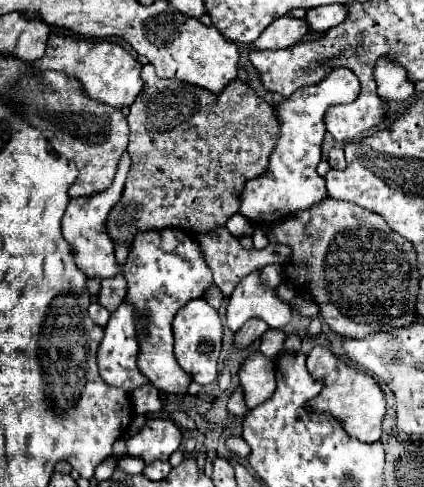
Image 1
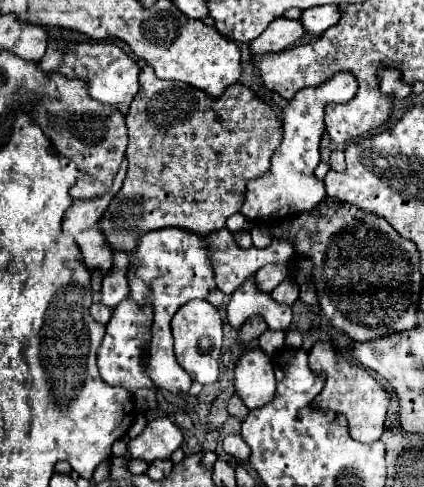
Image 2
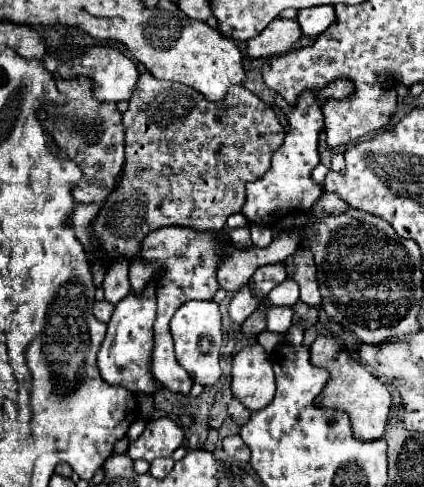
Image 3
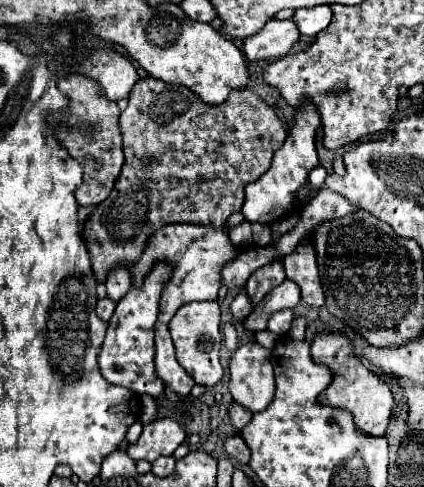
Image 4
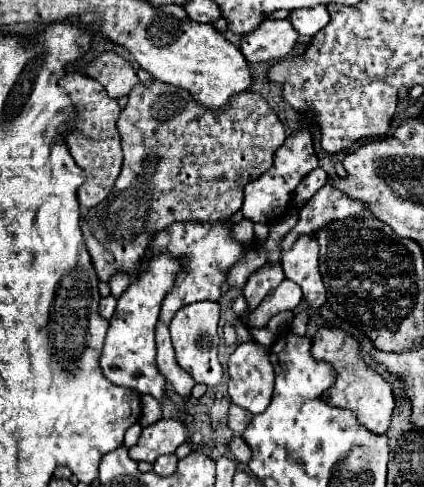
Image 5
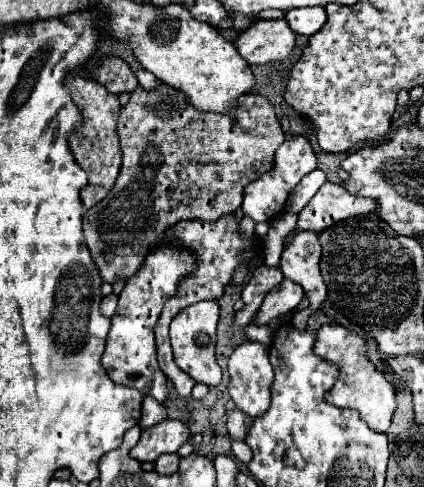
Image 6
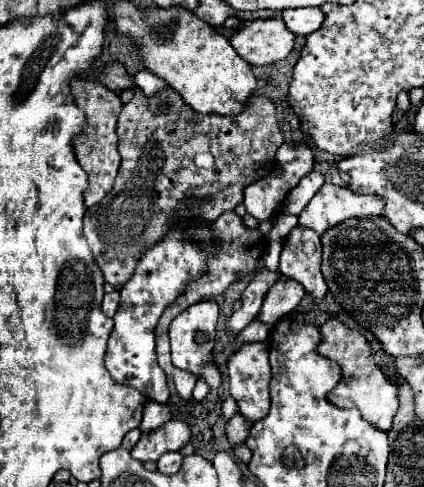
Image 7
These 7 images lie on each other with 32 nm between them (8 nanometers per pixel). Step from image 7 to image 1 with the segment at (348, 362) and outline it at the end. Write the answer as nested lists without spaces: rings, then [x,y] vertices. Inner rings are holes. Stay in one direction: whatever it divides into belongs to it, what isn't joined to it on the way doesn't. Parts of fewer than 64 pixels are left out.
[[[316,346],[308,354],[308,370],[316,380],[324,382],[322,392],[308,402],[314,412],[330,412],[336,420],[342,422],[344,430],[358,438],[360,442],[376,442],[382,436],[382,420],[386,414],[386,394],[380,384],[370,378],[366,372],[348,366],[344,360],[338,360],[330,348]]]

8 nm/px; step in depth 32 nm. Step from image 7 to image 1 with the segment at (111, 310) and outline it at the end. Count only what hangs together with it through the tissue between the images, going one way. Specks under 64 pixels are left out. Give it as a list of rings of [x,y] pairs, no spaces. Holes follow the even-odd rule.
[[[96,302],[90,304],[88,314],[90,314],[90,318],[94,320],[94,324],[100,324],[100,326],[106,326],[106,322],[108,322],[108,318],[110,318],[110,312],[108,312],[104,306],[96,304]]]

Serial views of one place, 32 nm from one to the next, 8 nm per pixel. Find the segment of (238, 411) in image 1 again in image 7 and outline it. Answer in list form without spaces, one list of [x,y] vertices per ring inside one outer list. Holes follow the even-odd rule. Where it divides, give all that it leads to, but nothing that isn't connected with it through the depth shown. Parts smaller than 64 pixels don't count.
[[[242,414],[232,416],[232,418],[228,420],[228,424],[226,424],[226,436],[228,436],[230,444],[232,444],[232,446],[240,446],[240,444],[244,444],[246,438],[248,438],[250,426],[252,426],[252,424],[250,424]]]

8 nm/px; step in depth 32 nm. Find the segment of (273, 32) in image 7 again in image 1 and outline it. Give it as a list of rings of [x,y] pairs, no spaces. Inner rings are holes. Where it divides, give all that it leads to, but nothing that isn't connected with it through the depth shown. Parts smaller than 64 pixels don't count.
[[[290,16],[276,18],[262,34],[260,38],[252,44],[254,50],[282,50],[294,46],[302,36],[306,36],[308,26],[304,20],[296,20]]]

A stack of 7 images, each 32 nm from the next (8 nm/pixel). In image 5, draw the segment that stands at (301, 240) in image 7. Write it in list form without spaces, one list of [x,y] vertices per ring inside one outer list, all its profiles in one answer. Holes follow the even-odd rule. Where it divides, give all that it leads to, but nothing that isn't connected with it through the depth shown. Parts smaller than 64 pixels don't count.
[[[304,234],[296,238],[296,244],[284,252],[280,260],[286,278],[302,288],[304,300],[308,300],[312,310],[318,310],[326,300],[326,290],[318,270],[318,256],[320,246],[316,236]]]

